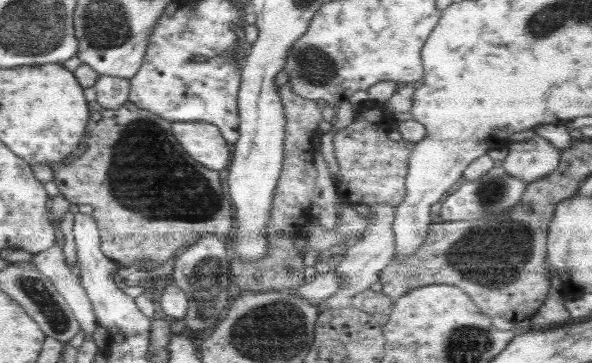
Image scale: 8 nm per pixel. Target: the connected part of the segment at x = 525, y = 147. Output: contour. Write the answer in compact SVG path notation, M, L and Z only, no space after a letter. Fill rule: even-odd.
M539 135L530 140L512 143L508 151L502 161L505 172L527 182L527 185L551 174L559 166L561 158L561 150Z

